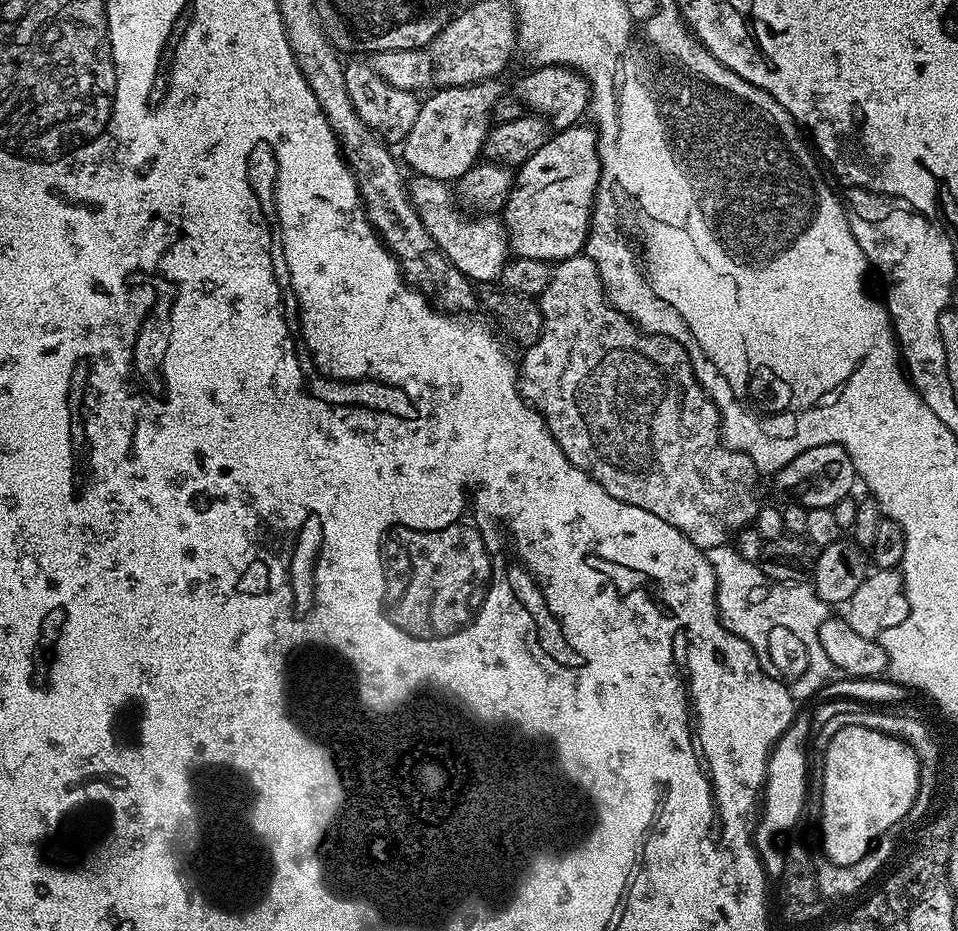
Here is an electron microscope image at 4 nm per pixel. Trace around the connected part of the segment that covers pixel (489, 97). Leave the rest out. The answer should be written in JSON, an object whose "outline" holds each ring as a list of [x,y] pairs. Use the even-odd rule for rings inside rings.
{"outline":[[[499,79],[484,80],[481,84],[457,84],[455,86],[442,86],[429,100],[425,99],[418,110],[418,118],[410,134],[402,142],[404,148],[403,159],[413,173],[429,176],[435,180],[445,182],[459,182],[470,169],[481,159],[484,143],[489,132],[494,127],[493,108],[502,95]]]}

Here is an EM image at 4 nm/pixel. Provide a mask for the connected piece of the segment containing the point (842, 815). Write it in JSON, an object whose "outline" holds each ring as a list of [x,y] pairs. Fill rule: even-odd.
{"outline":[[[865,725],[846,726],[844,730],[839,730],[826,749],[822,812],[818,821],[827,859],[834,864],[858,862],[880,836],[891,833],[895,824],[907,817],[918,794],[919,784],[920,760],[907,741],[878,730],[867,729]]]}

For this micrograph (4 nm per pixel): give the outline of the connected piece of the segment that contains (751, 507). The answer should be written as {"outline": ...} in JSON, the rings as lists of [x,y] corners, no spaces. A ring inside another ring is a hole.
{"outline":[[[587,254],[571,256],[559,261],[553,269],[550,282],[546,290],[538,297],[540,313],[544,315],[544,333],[536,344],[527,345],[524,364],[518,370],[520,387],[524,399],[543,416],[552,431],[553,438],[572,463],[573,468],[580,468],[583,472],[593,476],[597,482],[614,498],[626,502],[630,506],[642,506],[642,510],[650,510],[650,514],[658,514],[662,522],[670,522],[694,546],[705,550],[714,546],[729,543],[739,532],[749,527],[755,521],[762,507],[760,500],[760,480],[762,474],[754,466],[754,462],[744,452],[736,452],[724,443],[724,434],[721,427],[720,412],[716,404],[708,397],[704,387],[696,380],[696,371],[692,369],[692,359],[682,344],[671,336],[653,336],[636,326],[636,321],[629,318],[627,312],[620,311],[619,307],[610,299],[604,290],[604,282],[600,277],[598,266]]]}

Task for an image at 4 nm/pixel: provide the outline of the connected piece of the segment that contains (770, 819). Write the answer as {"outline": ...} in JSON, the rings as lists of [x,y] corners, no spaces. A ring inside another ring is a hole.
{"outline":[[[804,708],[797,709],[792,717],[792,724],[777,739],[776,747],[768,759],[765,776],[765,791],[762,796],[760,821],[753,839],[753,847],[763,862],[765,875],[769,879],[781,879],[787,867],[787,855],[776,842],[777,838],[790,831],[802,818],[802,810],[807,796],[809,781],[808,751],[814,730],[812,714]]]}

